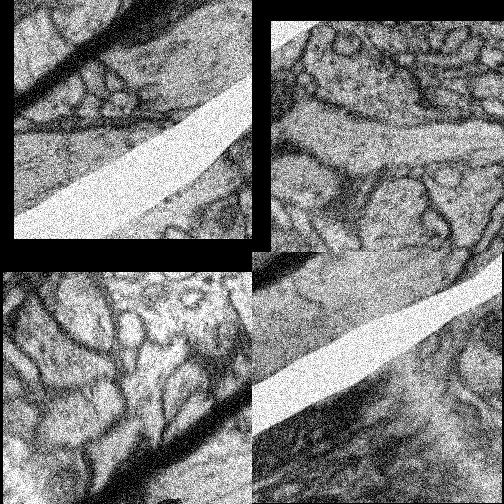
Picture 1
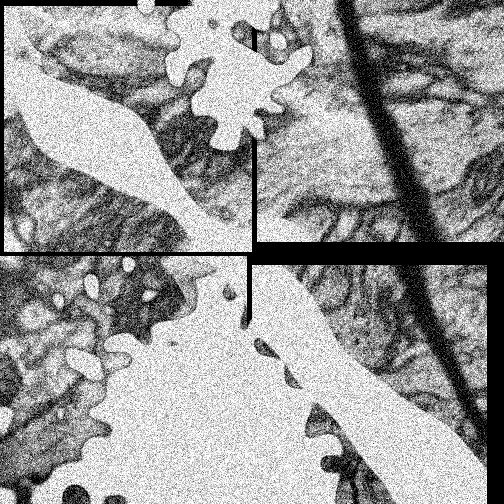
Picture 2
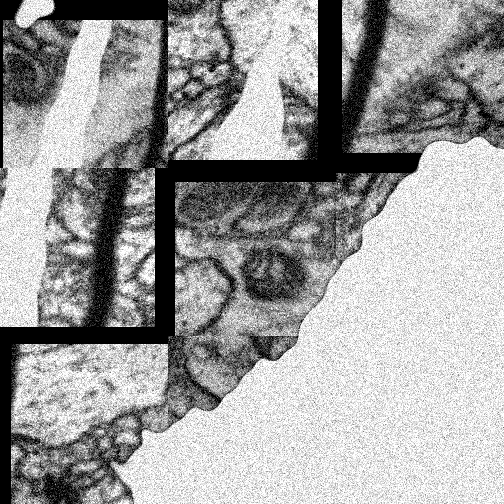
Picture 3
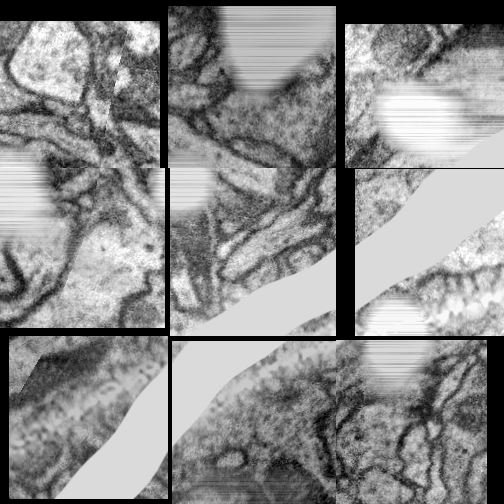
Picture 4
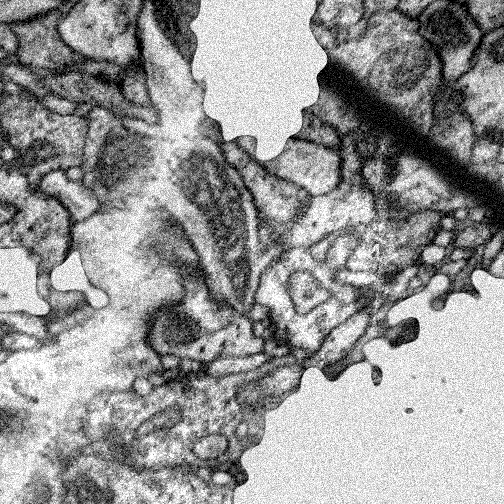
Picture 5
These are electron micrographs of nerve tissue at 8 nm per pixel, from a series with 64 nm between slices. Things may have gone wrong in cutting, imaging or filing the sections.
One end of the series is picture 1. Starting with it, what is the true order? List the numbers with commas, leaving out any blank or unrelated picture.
1, 2, 3, 4, 5

